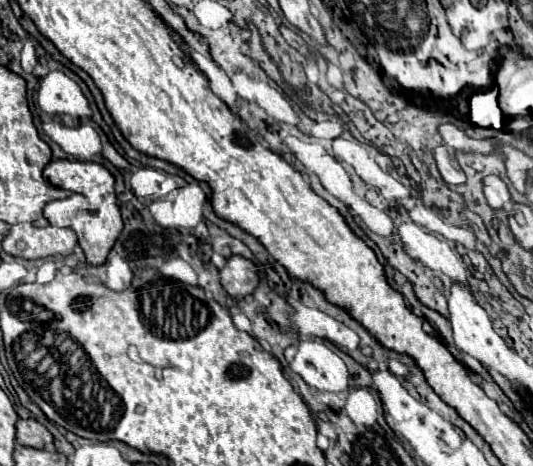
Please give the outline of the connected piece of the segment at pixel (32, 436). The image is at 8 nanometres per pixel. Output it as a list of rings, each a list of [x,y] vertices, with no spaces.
[[[20,419],[16,425],[16,441],[26,447],[42,449],[46,443],[52,443],[52,435],[36,419]]]

